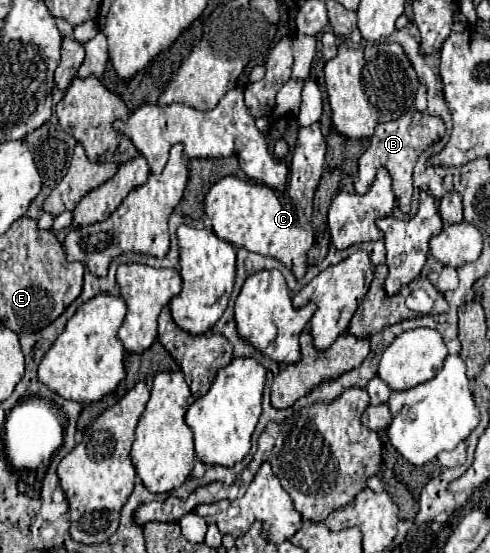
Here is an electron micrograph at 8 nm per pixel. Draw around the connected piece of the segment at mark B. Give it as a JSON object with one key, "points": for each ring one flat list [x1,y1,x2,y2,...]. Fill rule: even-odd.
{"points":[[405,113,397,121,383,123,383,125,379,123,371,137,369,149,359,159,359,181,355,181,355,191,359,195,365,195,375,181,375,173,381,167,385,167,393,179,393,191,395,191,401,213,409,213,411,195,413,195,413,183,411,183,413,167,415,167,419,155,423,151,427,151,433,143,437,143,443,133,445,133,443,121,439,117,431,117,431,115,423,115,423,113]]}

